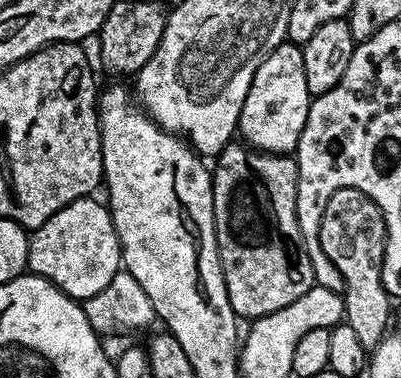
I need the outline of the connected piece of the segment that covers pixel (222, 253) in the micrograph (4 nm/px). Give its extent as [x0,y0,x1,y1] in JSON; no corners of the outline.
[212,141,314,320]

